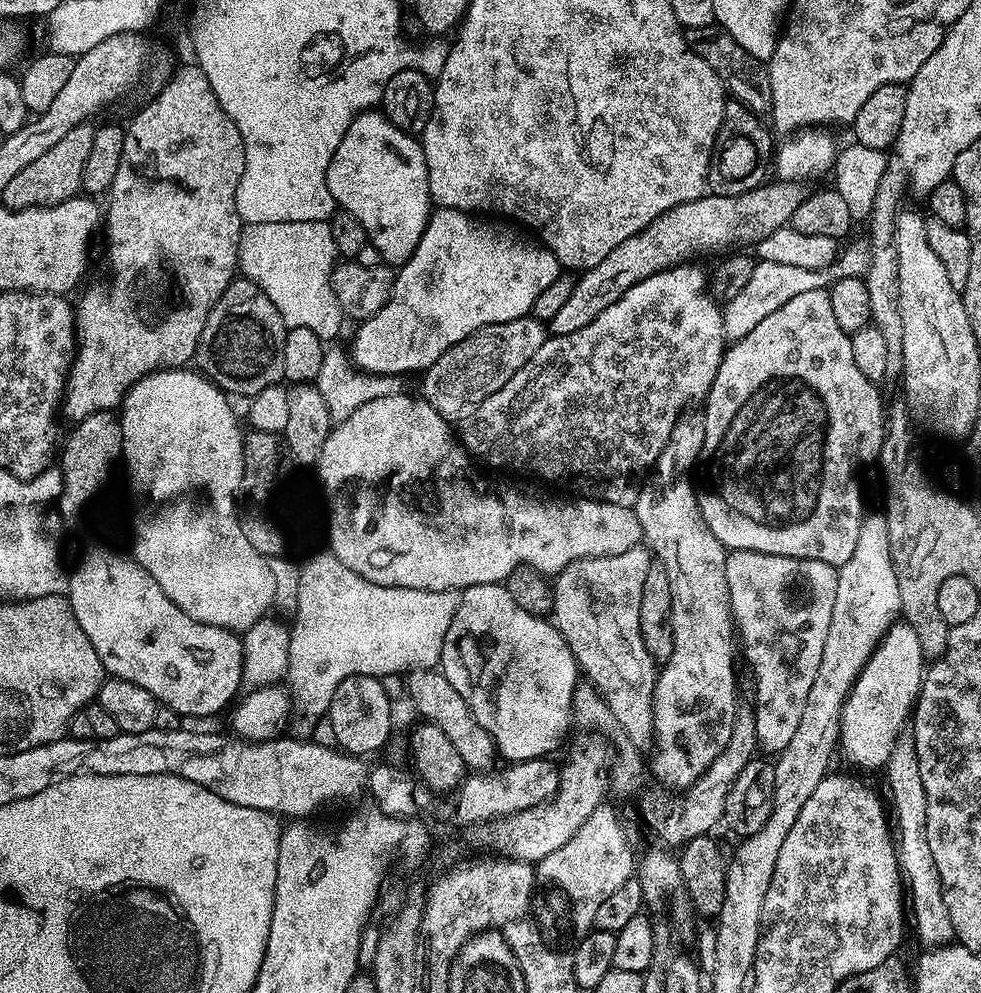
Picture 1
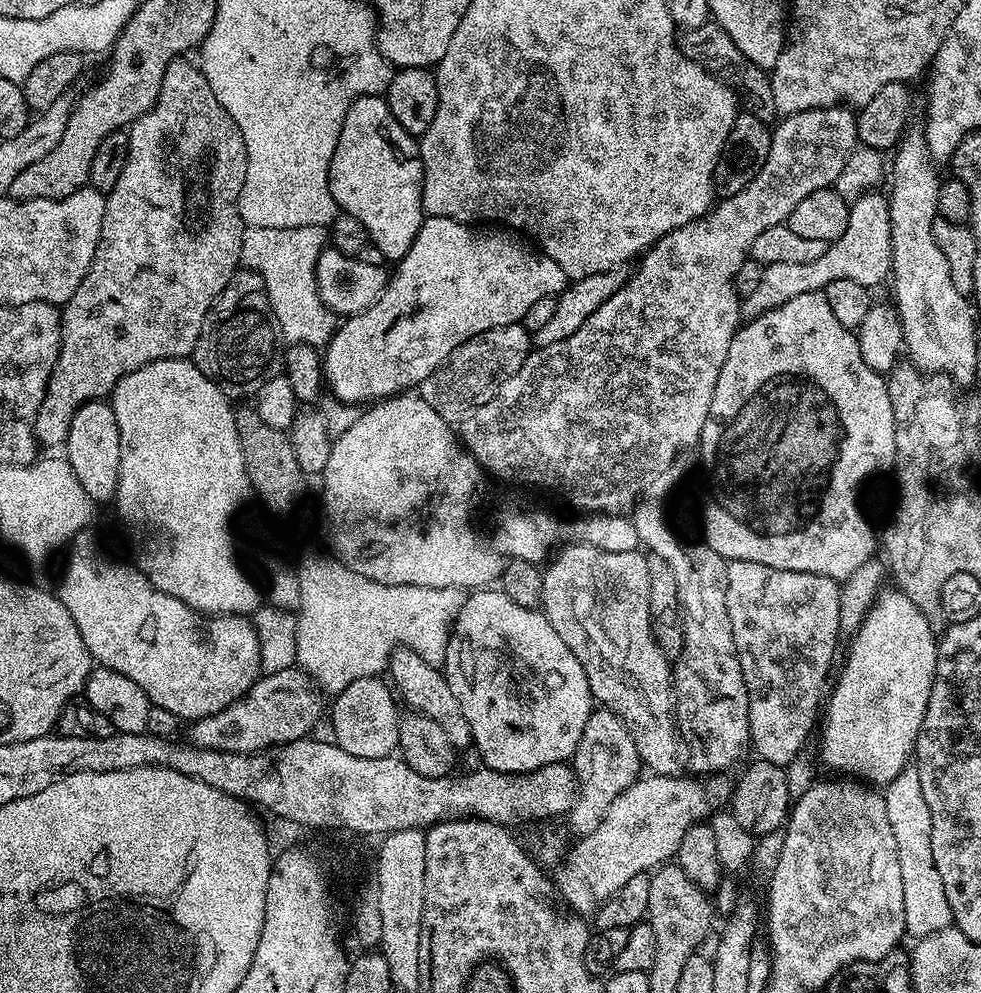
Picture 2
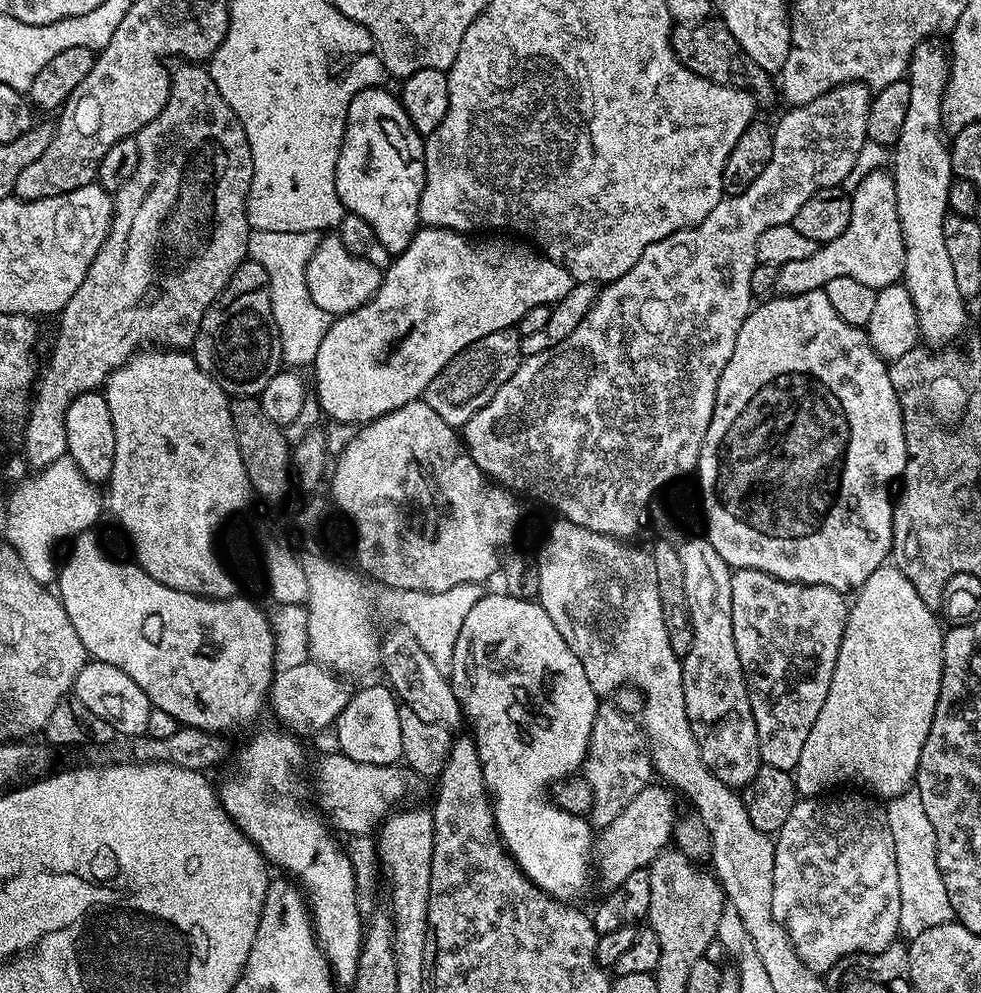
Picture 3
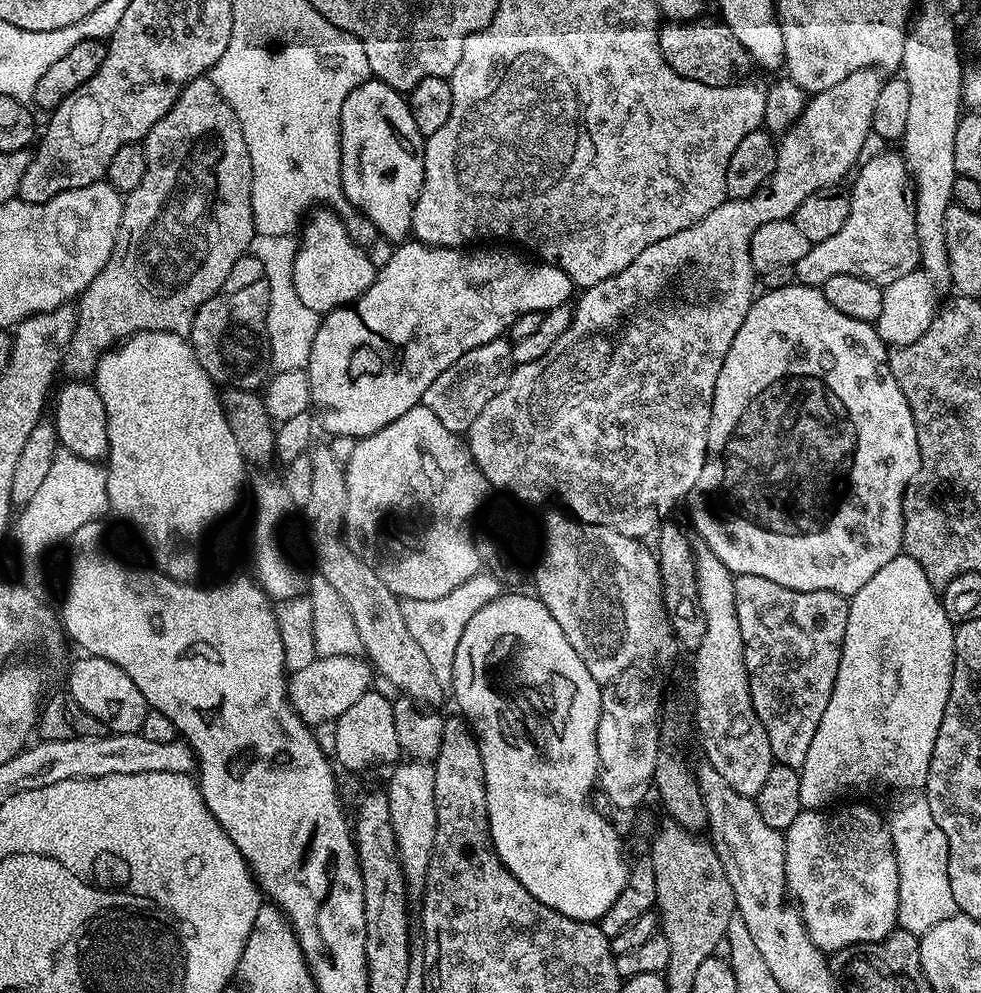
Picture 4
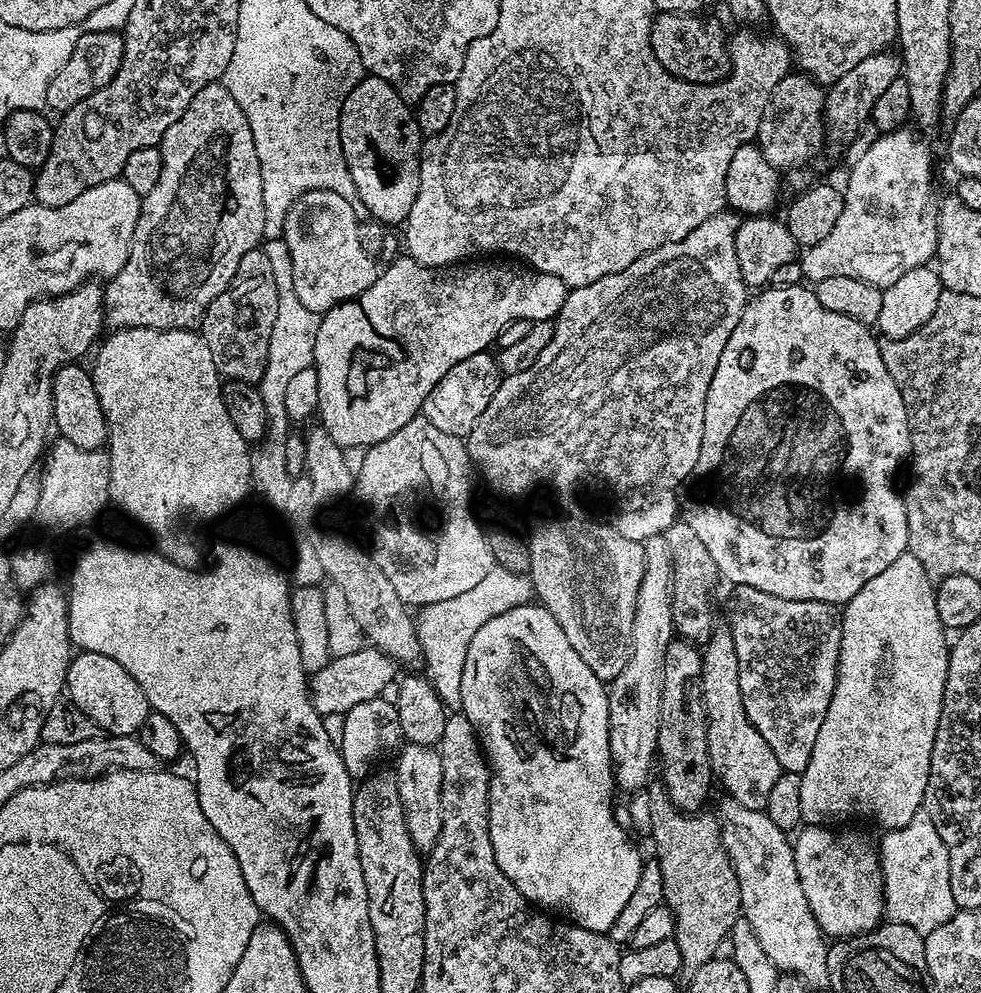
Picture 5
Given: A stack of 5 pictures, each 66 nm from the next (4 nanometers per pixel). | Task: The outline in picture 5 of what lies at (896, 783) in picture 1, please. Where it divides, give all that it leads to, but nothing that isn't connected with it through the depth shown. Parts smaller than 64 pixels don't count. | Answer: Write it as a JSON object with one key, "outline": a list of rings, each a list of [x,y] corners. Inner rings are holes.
{"outline":[[[928,811],[916,812],[906,826],[885,831],[883,835],[882,852],[885,857],[889,856],[889,860],[886,860],[886,898],[891,919],[897,924],[910,926],[922,934],[938,930],[938,926],[950,922],[950,918],[958,911],[954,902],[954,890],[950,890],[950,854],[946,850],[946,842],[942,842],[942,834],[938,834]]]}

